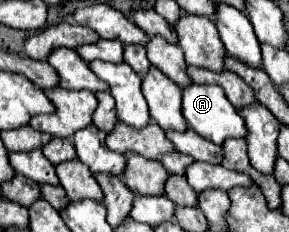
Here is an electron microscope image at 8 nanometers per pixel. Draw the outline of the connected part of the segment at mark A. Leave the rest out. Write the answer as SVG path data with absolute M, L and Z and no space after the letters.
M190 84L182 90L182 116L186 118L188 126L198 132L202 138L222 144L226 138L244 138L246 126L238 110L228 102L224 90L218 84Z

